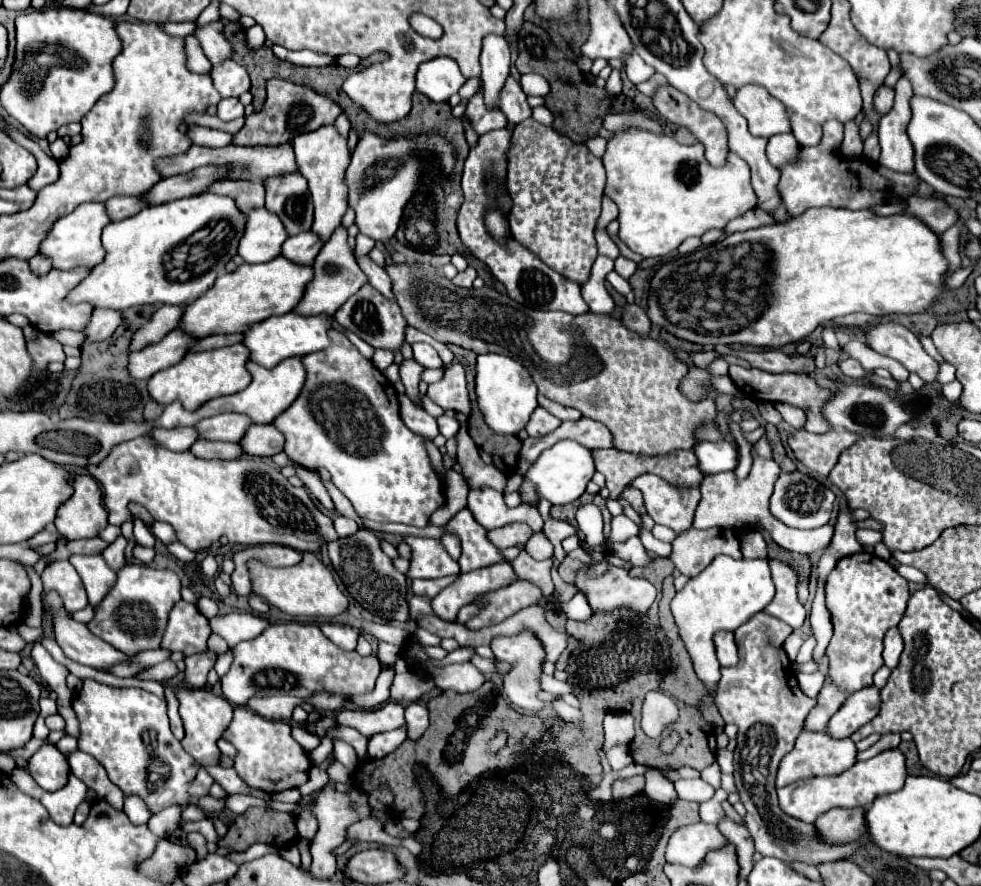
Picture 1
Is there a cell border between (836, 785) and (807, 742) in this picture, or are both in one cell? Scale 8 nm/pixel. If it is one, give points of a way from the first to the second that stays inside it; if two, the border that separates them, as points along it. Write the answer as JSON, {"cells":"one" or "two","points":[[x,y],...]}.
{"cells":"two","points":[[777,788],[798,783],[801,780],[814,779],[814,777],[838,776],[851,768],[851,766],[854,766],[858,761]]}

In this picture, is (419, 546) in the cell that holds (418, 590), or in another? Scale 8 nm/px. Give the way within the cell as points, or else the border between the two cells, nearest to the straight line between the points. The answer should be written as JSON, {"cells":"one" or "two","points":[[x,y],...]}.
{"cells":"two","points":[[410,580],[435,580],[435,578],[445,578],[447,576],[458,575]]}

